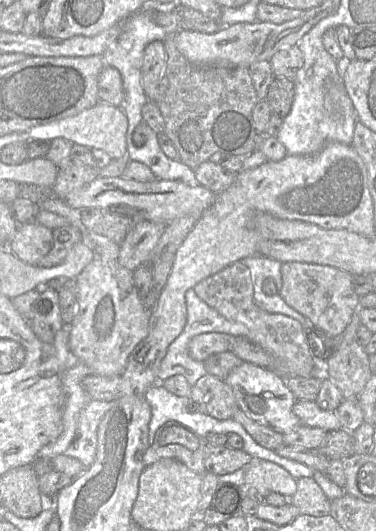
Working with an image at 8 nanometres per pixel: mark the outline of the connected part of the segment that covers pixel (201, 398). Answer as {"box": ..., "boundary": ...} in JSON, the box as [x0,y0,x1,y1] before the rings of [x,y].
{"box":[190,374,239,420],"boundary":[[[206,374],[197,381],[192,387],[190,399],[199,411],[218,420],[232,419],[236,409],[239,409],[231,387],[225,381],[211,374]]]}

